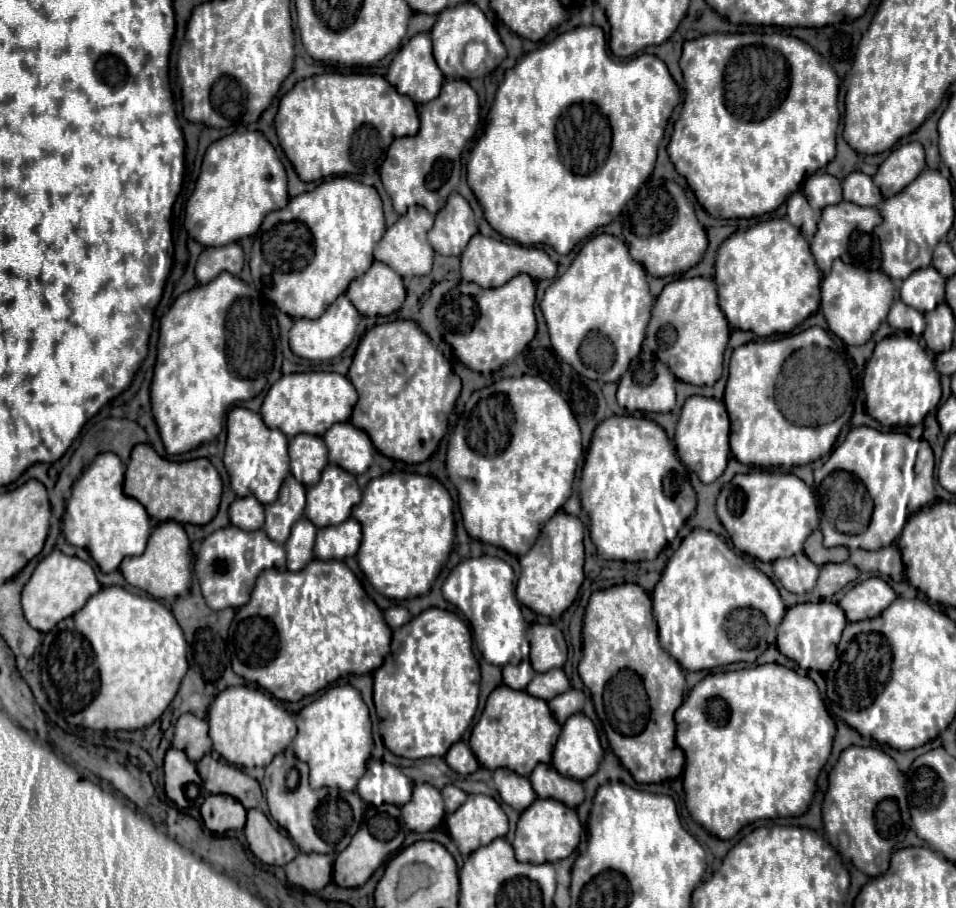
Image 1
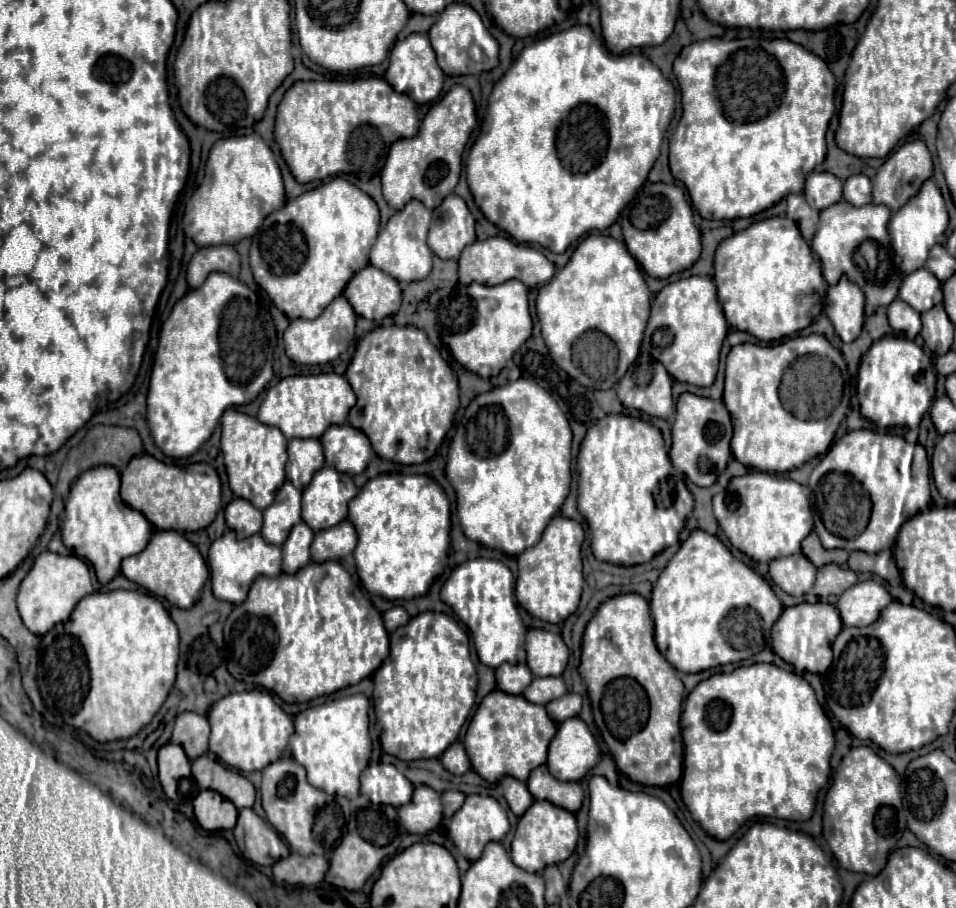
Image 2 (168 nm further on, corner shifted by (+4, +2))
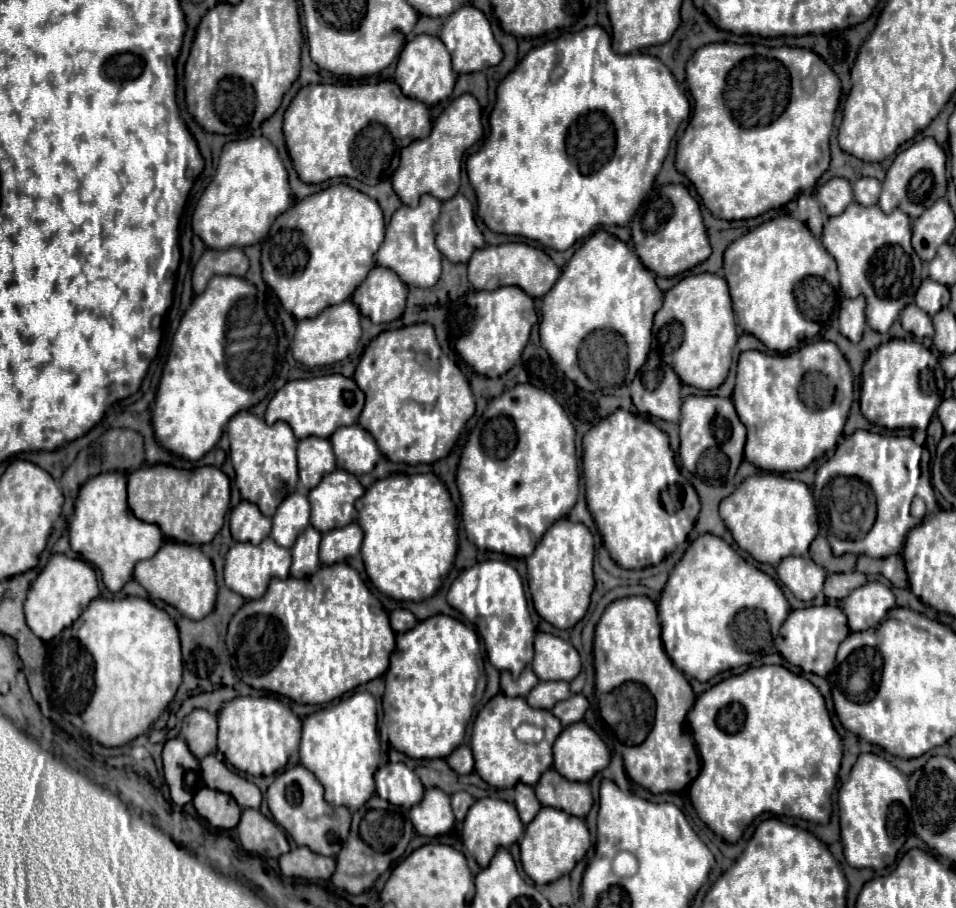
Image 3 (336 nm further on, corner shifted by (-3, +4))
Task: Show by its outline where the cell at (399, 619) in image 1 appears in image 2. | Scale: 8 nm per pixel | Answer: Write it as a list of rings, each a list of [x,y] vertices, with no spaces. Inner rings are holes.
[[[395,606],[383,614],[383,622],[385,622],[387,632],[393,632],[397,626],[403,626],[405,622],[409,622],[409,614],[405,612],[405,608]]]

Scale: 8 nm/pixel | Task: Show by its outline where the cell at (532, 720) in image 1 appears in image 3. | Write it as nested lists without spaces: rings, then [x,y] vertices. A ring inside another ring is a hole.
[[[500,692],[478,712],[474,726],[472,726],[470,746],[474,752],[476,772],[480,774],[480,778],[486,784],[490,784],[494,788],[512,788],[516,782],[534,786],[536,780],[540,778],[540,772],[544,772],[544,768],[552,766],[552,744],[560,732],[562,732],[562,724],[560,724],[560,720],[556,720],[556,716],[552,716],[550,710],[532,708],[524,698],[520,698],[520,696],[510,698]],[[522,722],[534,724],[544,730],[544,738],[540,744],[528,744],[514,736],[514,730]]]

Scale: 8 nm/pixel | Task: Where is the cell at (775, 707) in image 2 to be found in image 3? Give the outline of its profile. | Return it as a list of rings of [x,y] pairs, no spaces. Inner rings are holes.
[[[784,666],[748,668],[700,694],[688,712],[688,722],[702,760],[702,770],[690,786],[690,798],[700,820],[726,842],[736,844],[746,826],[766,810],[784,816],[786,808],[792,808],[788,816],[808,822],[820,820],[816,824],[830,820],[830,794],[840,770],[842,740],[832,726],[820,690],[812,682]]]

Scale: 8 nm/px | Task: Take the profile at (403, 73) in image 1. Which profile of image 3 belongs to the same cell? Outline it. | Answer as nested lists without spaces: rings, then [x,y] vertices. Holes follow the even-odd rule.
[[[418,34],[412,40],[408,40],[398,58],[394,82],[402,88],[402,92],[407,97],[416,98],[428,106],[434,106],[440,100],[448,98],[452,94],[452,88],[456,82],[456,72],[452,70],[450,56],[448,56],[448,50],[444,48],[442,40],[438,36],[430,36],[430,34]]]

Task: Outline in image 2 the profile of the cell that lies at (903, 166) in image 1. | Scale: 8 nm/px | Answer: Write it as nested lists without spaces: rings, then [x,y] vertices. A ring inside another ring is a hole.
[[[923,140],[905,142],[885,160],[885,164],[877,170],[875,178],[871,180],[873,182],[873,204],[885,204],[893,212],[897,212],[901,206],[905,206],[905,202],[909,202],[909,198],[913,198],[913,194],[919,194],[923,182],[929,180],[931,176],[933,176],[933,160],[931,160],[931,154],[925,142]]]

